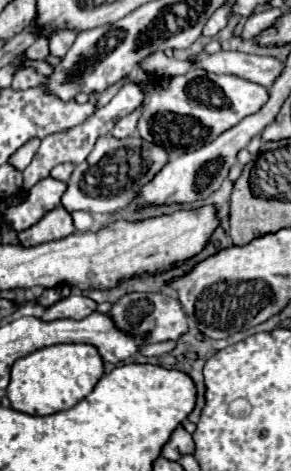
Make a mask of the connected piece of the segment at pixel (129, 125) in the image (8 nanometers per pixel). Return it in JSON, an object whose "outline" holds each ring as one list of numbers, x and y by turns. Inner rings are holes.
{"outline":[[139,108,139,110,135,110,135,112,131,112,129,116,121,118,121,120,115,124,115,128,113,128,111,136,113,136,113,138,129,138,129,136,133,136,133,134,135,134,135,130,137,130,139,114,141,114,141,108]]}

